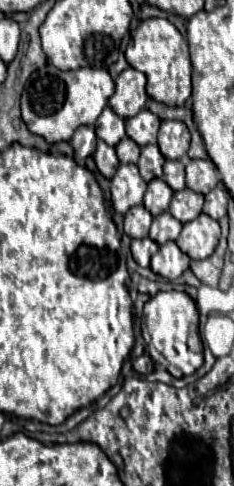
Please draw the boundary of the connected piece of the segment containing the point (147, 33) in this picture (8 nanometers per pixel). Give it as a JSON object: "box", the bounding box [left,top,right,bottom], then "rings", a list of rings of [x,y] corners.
{"box":[125,18,191,106],"rings":[[[147,18],[133,30],[133,48],[125,50],[131,68],[147,76],[147,94],[163,104],[181,106],[191,96],[189,44],[167,18]]]}

